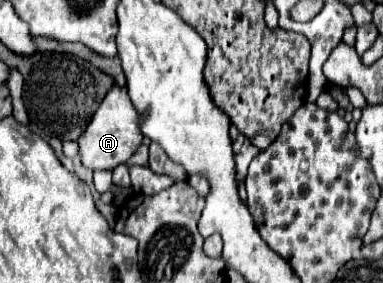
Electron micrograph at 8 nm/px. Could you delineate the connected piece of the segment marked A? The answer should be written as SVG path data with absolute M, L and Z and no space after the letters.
M112 86L106 98L100 102L98 110L90 118L88 126L84 128L82 136L76 140L82 166L88 170L112 170L118 164L128 162L128 158L138 150L142 144L142 134L138 128L138 112L134 112L134 104L126 96L126 88Z

